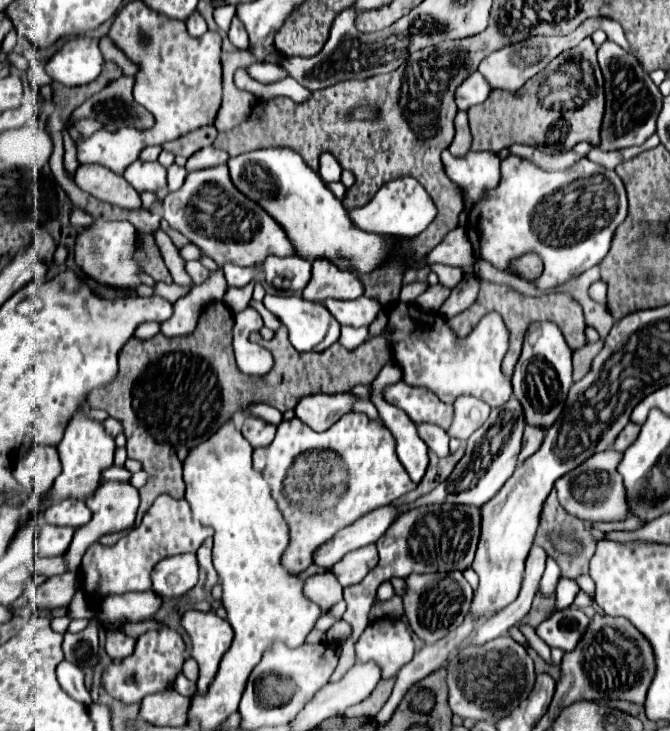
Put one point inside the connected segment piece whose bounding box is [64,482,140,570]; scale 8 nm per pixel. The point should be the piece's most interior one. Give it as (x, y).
(114, 506)

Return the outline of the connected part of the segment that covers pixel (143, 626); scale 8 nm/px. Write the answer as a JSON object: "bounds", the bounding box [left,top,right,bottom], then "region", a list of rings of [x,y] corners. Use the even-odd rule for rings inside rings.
{"bounds":[123,620,161,639],"region":[[[145,620],[137,623],[125,623],[123,625],[123,631],[126,635],[137,639],[148,630],[155,630],[160,627],[161,625],[155,620]]]}

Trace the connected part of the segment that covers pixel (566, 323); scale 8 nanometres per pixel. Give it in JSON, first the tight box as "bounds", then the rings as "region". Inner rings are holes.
{"bounds":[448,280,586,378],"region":[[[480,280],[480,292],[478,292],[478,298],[474,300],[474,304],[468,310],[460,312],[456,318],[450,318],[448,326],[450,326],[452,332],[456,332],[458,338],[466,338],[476,328],[476,324],[480,322],[480,318],[484,316],[484,312],[486,314],[488,312],[498,312],[502,316],[506,328],[512,334],[512,348],[508,352],[508,358],[506,358],[504,366],[502,366],[502,372],[504,372],[506,378],[510,378],[512,372],[514,372],[514,366],[516,366],[516,362],[520,358],[520,352],[522,352],[524,334],[526,334],[526,330],[528,330],[528,326],[532,322],[544,322],[544,320],[554,322],[562,330],[562,334],[564,334],[566,344],[570,346],[570,350],[578,350],[578,348],[582,348],[586,344],[586,332],[584,332],[586,330],[586,320],[584,320],[582,306],[570,294],[564,294],[564,292],[556,292],[556,294],[546,294],[546,296],[536,296],[534,298],[534,296],[520,294],[512,286],[492,284],[488,280]]]}

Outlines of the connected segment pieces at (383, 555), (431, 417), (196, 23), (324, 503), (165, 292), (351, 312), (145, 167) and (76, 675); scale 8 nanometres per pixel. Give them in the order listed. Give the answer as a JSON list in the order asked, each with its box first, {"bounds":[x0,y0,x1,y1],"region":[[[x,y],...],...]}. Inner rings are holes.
[{"bounds":[332,504,482,680],"region":[[[440,504],[440,506],[428,506],[428,508],[414,508],[412,512],[406,512],[392,524],[392,528],[380,538],[378,552],[380,562],[374,570],[368,572],[368,576],[344,588],[344,600],[348,604],[348,610],[344,612],[344,620],[352,626],[352,634],[342,644],[342,660],[338,664],[338,670],[332,680],[338,680],[352,664],[354,664],[354,644],[368,626],[368,614],[374,604],[374,594],[378,586],[384,580],[390,580],[394,576],[408,578],[410,574],[434,574],[434,572],[452,572],[472,566],[478,542],[480,542],[480,526],[482,526],[482,512],[476,506],[464,506],[464,504]]]},{"bounds":[382,382,454,430],"region":[[[398,382],[386,386],[382,396],[388,404],[404,410],[414,424],[436,424],[442,430],[448,430],[452,424],[454,408],[440,402],[438,396],[426,388],[412,388],[406,382]]]},{"bounds":[186,12,208,36],"region":[[[194,12],[194,14],[186,20],[186,28],[188,28],[188,34],[190,34],[190,36],[202,36],[202,34],[208,30],[204,18],[202,18],[198,12]]]},{"bounds":[254,412,416,574],"region":[[[354,412],[344,414],[340,422],[320,434],[296,418],[284,420],[274,442],[254,450],[254,468],[268,480],[284,518],[288,518],[292,544],[284,552],[284,566],[296,574],[314,564],[314,552],[338,530],[416,488],[400,460],[396,460],[396,444],[392,444],[388,428]],[[306,452],[312,452],[310,462],[306,462],[306,456],[300,456]]]},{"bounds":[154,282,192,302],"region":[[[158,282],[156,288],[154,288],[154,292],[156,292],[158,296],[166,298],[168,302],[176,302],[176,300],[184,298],[190,290],[192,290],[192,286],[178,286],[178,284],[168,284],[168,286],[166,286],[166,284],[162,284],[162,282]]]},{"bounds":[322,296,382,328],"region":[[[362,296],[360,300],[334,300],[334,298],[328,298],[322,304],[338,320],[338,324],[342,324],[342,326],[350,324],[354,328],[368,326],[382,308],[380,304],[376,304],[376,300],[366,298],[366,296]]]},{"bounds":[124,160,166,192],"region":[[[136,160],[134,164],[130,164],[124,172],[124,178],[138,190],[148,190],[148,192],[156,192],[160,188],[164,188],[166,184],[166,168],[160,166],[160,162],[142,162]]]},{"bounds":[56,660,92,706],"region":[[[64,660],[64,662],[58,664],[56,676],[58,676],[58,682],[60,682],[62,690],[64,690],[68,696],[72,696],[74,700],[78,700],[78,702],[82,702],[82,704],[86,704],[86,706],[92,704],[90,692],[88,692],[86,686],[84,686],[84,672],[82,672],[78,666],[74,666],[74,664],[70,664],[70,662]]]}]

